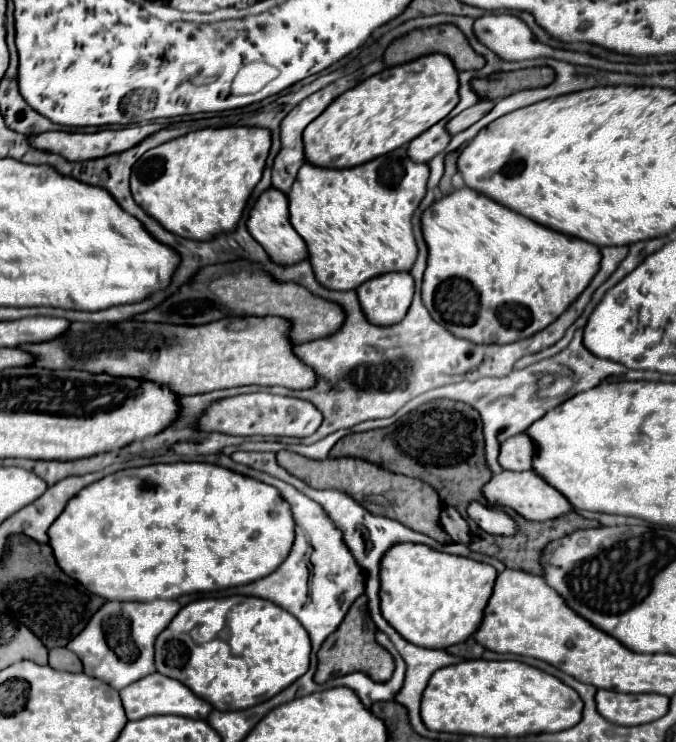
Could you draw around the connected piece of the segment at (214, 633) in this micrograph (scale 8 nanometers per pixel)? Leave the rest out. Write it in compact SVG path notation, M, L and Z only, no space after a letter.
M230 596L230 598L206 598L206 600L196 600L186 604L176 616L174 620L160 632L160 636L156 638L156 654L154 654L154 662L156 662L156 670L164 676L170 676L182 684L186 684L196 696L202 696L202 700L206 700L208 704L212 704L216 710L244 710L250 708L254 704L260 704L264 700L270 700L272 696L276 696L278 692L282 692L286 686L290 686L294 680L298 680L306 670L308 670L308 662L310 662L310 638L306 634L306 630L302 628L302 624L290 616L284 608L278 608L276 604L272 604L270 600L262 600L262 598L254 598L254 596Z

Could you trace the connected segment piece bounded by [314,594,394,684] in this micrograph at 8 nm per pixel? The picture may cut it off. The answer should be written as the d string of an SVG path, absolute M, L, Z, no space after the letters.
M362 594L350 606L350 610L348 610L346 618L342 620L342 624L338 626L338 630L334 634L330 634L326 638L326 642L322 644L322 648L318 650L318 670L314 674L314 680L318 684L324 684L332 676L342 676L342 674L352 674L352 672L364 672L366 676L370 676L376 682L390 680L390 676L394 672L394 660L388 654L388 650L384 650L376 642L376 634L368 634L364 630L368 616L370 616L368 614L368 598Z

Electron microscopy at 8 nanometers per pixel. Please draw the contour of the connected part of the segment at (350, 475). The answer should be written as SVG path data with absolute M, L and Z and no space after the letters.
M280 450L276 454L276 460L286 472L308 482L312 488L342 490L348 496L352 496L354 500L358 500L358 504L362 504L368 512L372 512L376 516L394 518L400 524L404 524L416 532L422 532L422 534L426 534L426 536L430 536L442 544L450 542L450 536L444 532L444 528L440 524L442 504L438 500L438 494L430 484L426 484L422 480L388 472L386 468L380 468L378 464L372 464L372 462L366 462L360 458L310 460L310 458L304 458L304 456L288 452L288 450Z

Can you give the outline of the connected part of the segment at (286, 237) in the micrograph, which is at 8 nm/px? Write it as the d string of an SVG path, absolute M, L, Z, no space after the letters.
M268 188L258 198L258 202L254 204L254 208L250 210L248 232L266 250L266 254L270 256L270 260L276 260L274 264L292 266L292 264L298 264L298 262L302 262L302 260L308 258L306 242L298 236L298 232L290 224L290 218L288 218L288 198L282 192L274 190L274 188Z

